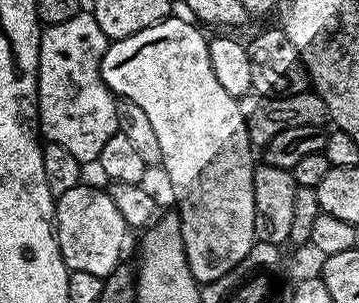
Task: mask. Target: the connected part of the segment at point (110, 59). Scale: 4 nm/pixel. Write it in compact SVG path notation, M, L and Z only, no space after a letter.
M171 17L148 29L140 29L140 33L132 33L132 37L113 40L102 58L102 80L119 100L140 105L140 109L148 113L148 122L160 141L161 170L166 170L166 179L178 202L176 214L182 222L188 269L194 280L203 285L234 271L252 249L256 225L256 160L239 100L226 92L220 81L216 81L212 60L208 57L207 36L202 36L197 31L199 28L189 18L186 19Z

